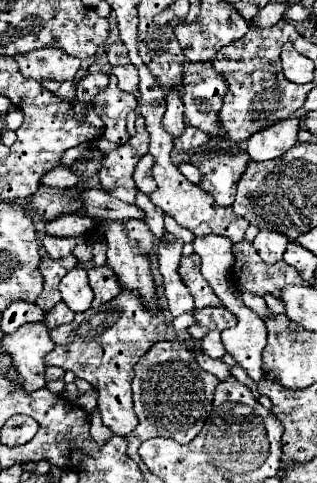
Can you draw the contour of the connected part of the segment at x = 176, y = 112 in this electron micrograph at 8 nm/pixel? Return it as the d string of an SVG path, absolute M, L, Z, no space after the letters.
M176 90L166 94L166 114L162 118L162 126L166 128L168 134L172 134L172 138L182 134L184 128L186 128L186 122L184 122L184 104L182 104L180 94Z

